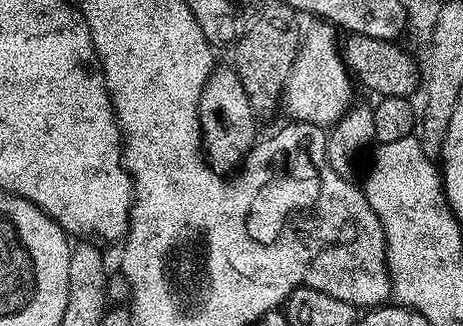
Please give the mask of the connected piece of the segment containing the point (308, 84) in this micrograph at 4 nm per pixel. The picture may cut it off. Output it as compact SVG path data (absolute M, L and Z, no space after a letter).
M314 22L309 29L305 29L302 45L298 48L296 62L292 66L292 74L288 74L288 82L282 91L280 101L281 111L286 111L291 121L300 124L317 124L319 126L333 126L352 107L354 99L355 81L348 71L345 60L342 59L339 41L334 41L336 28L325 22Z

